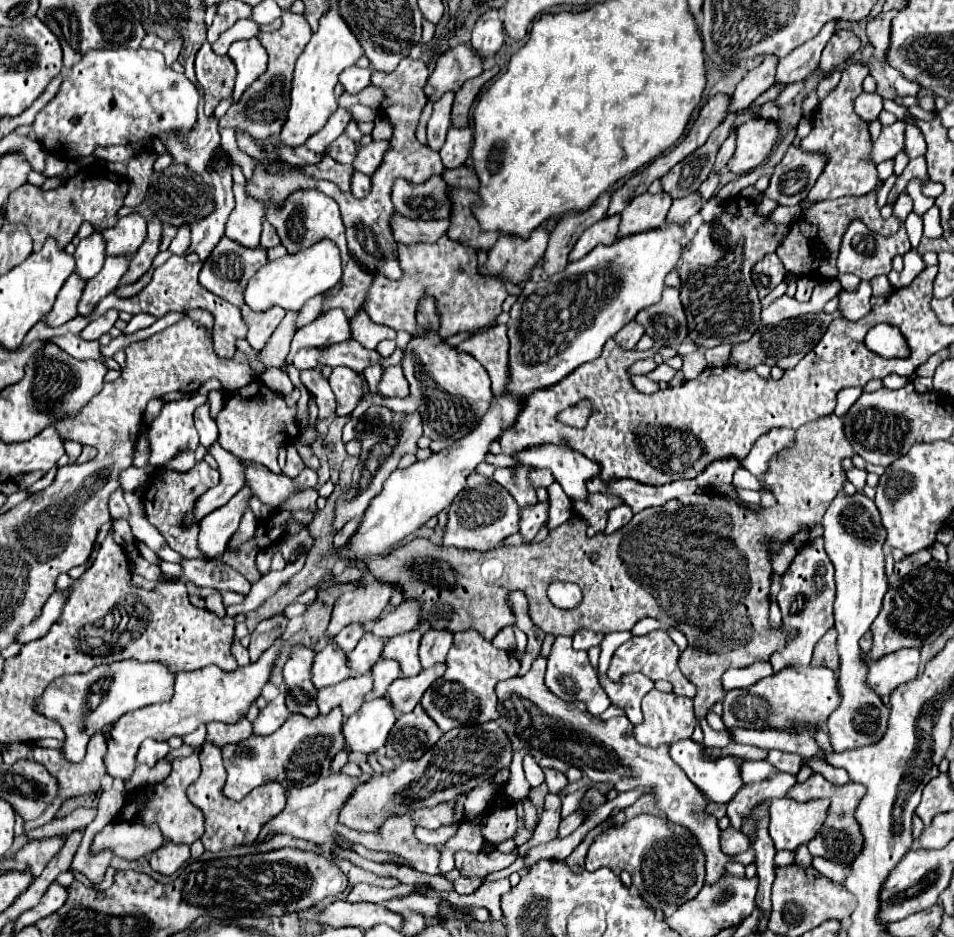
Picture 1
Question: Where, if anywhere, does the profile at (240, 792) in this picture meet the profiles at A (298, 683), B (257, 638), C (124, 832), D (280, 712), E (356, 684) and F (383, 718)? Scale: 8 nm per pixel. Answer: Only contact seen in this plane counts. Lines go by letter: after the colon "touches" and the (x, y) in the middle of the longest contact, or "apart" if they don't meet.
A: touches (305, 715)
B: apart
C: apart
D: touches (273, 731)
E: touches (332, 709)
F: touches (342, 734)

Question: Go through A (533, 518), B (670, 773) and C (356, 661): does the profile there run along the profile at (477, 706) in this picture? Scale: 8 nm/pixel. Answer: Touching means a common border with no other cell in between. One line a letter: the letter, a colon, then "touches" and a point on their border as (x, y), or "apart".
A: apart
B: touches (497, 697)
C: apart

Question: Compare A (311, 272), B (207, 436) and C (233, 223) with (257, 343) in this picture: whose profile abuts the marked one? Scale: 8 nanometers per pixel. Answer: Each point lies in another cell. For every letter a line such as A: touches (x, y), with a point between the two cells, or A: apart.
A: touches (266, 310)
B: apart
C: apart

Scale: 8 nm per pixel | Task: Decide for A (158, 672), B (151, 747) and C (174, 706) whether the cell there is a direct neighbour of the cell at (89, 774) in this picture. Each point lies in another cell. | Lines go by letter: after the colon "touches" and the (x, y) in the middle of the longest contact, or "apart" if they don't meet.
A: touches (85, 750)
B: apart
C: touches (105, 752)

